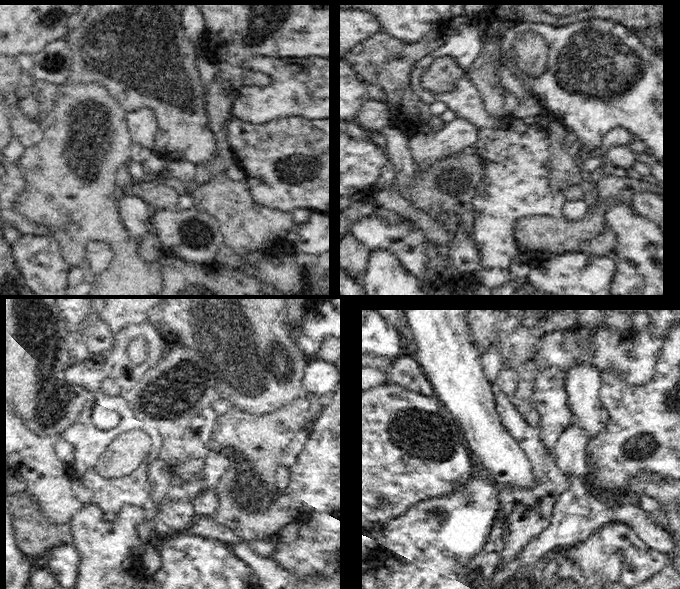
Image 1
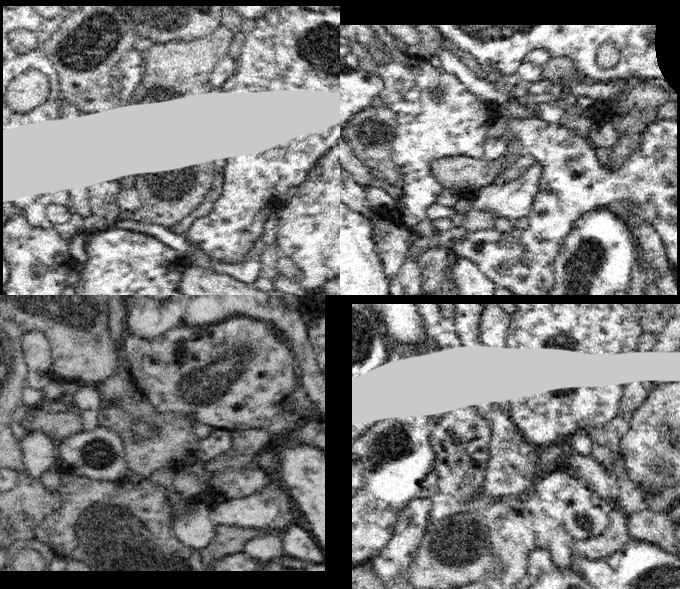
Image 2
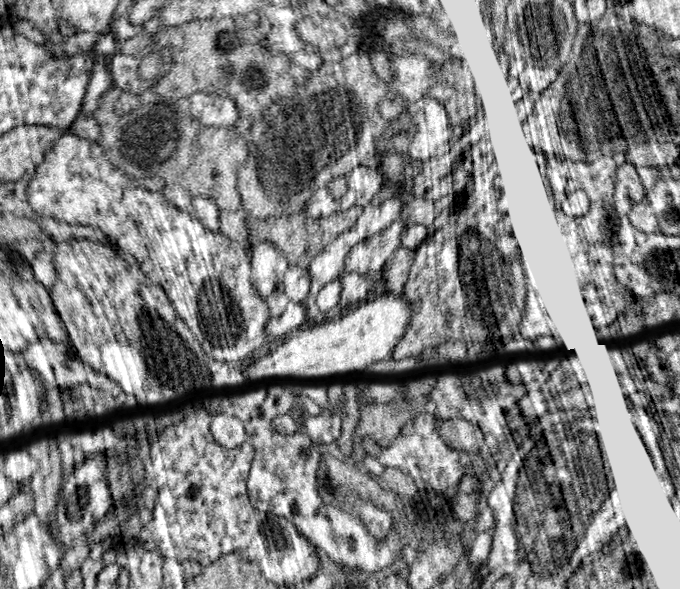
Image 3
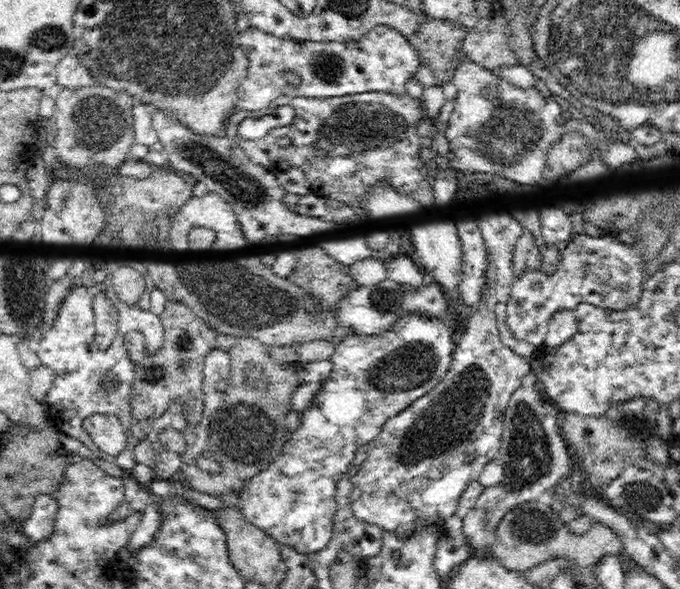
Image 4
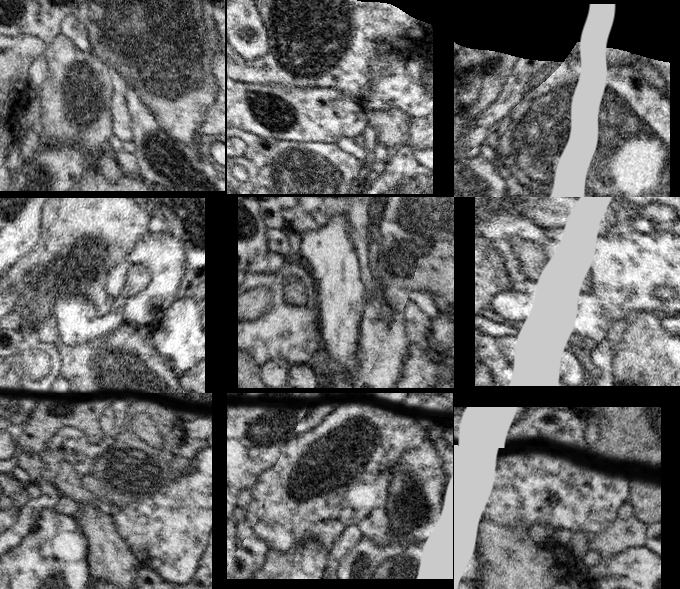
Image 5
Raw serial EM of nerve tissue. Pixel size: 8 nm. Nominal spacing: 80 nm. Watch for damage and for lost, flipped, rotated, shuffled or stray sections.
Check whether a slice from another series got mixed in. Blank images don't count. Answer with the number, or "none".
none

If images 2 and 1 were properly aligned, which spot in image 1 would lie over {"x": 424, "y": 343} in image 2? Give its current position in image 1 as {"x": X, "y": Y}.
{"x": 502, "y": 452}

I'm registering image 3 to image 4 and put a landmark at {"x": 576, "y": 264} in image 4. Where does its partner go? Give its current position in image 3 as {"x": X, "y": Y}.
{"x": 291, "y": 450}

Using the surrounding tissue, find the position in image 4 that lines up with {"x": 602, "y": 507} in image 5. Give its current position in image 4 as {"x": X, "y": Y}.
{"x": 666, "y": 362}

